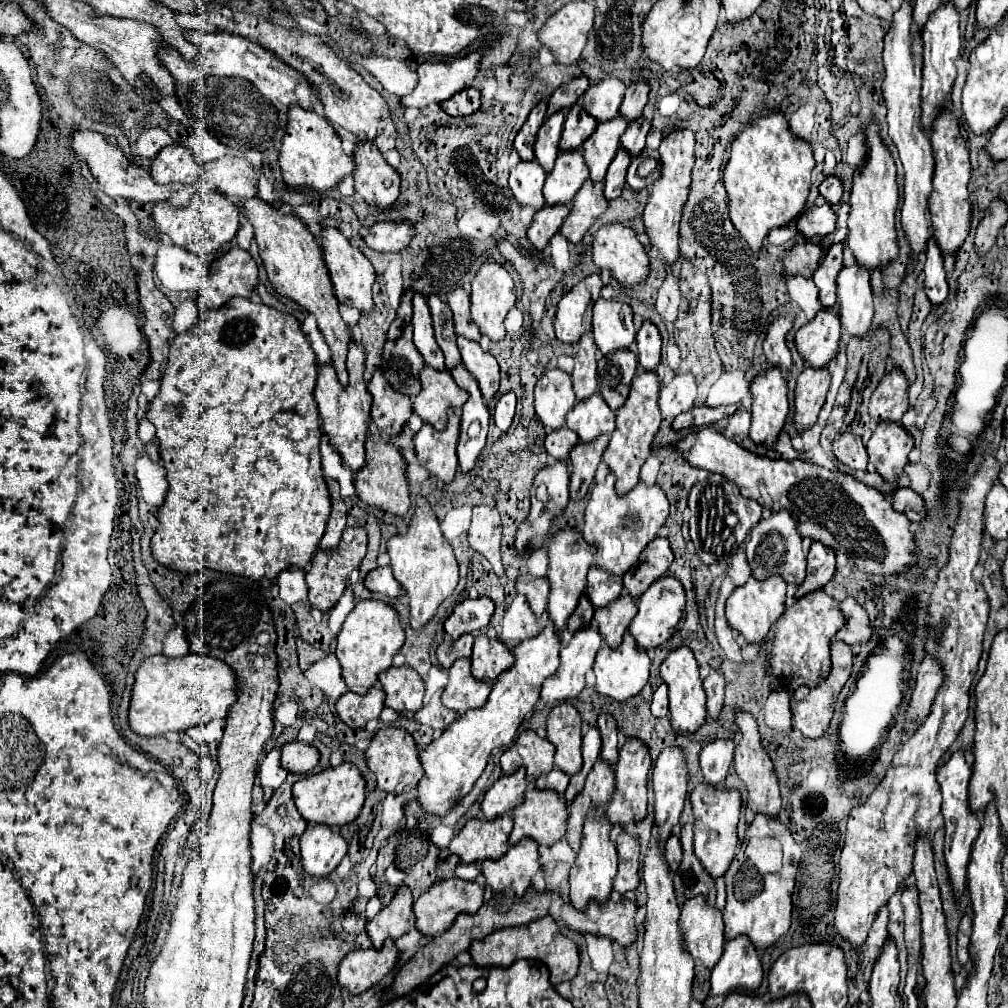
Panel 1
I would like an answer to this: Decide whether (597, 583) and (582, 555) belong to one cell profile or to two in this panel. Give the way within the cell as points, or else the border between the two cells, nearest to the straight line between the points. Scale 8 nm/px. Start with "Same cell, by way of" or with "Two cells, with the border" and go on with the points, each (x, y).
Two cells, with the border (585, 595), (587, 585), (587, 574), (594, 565)

